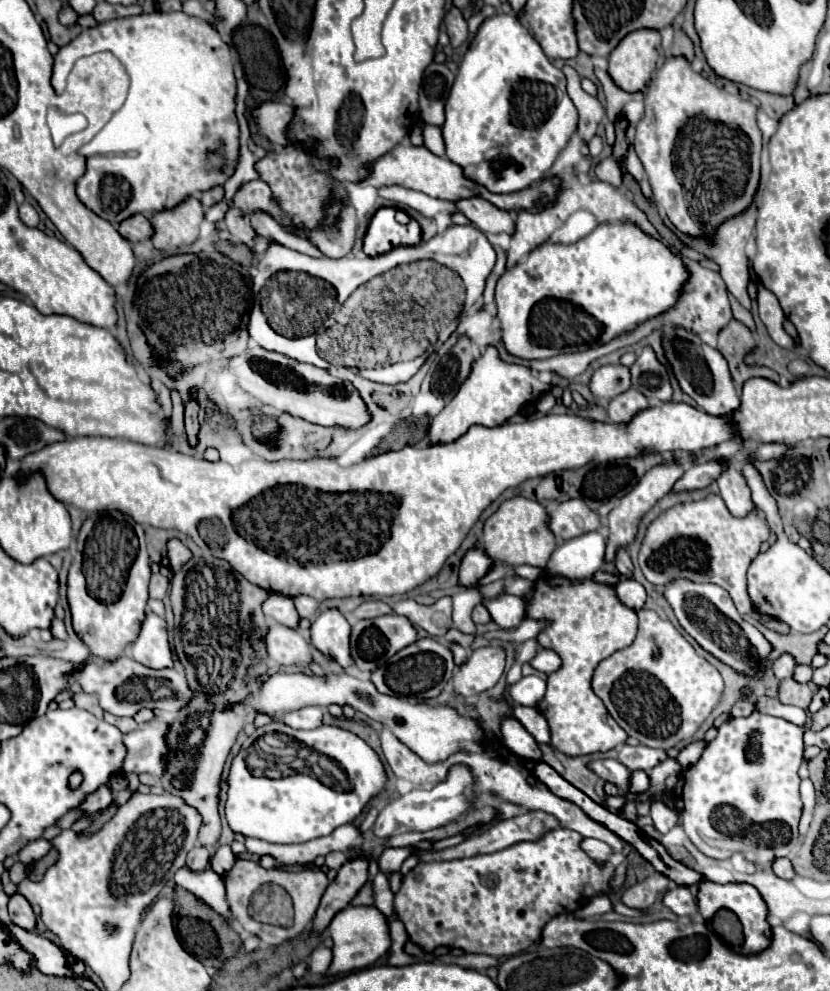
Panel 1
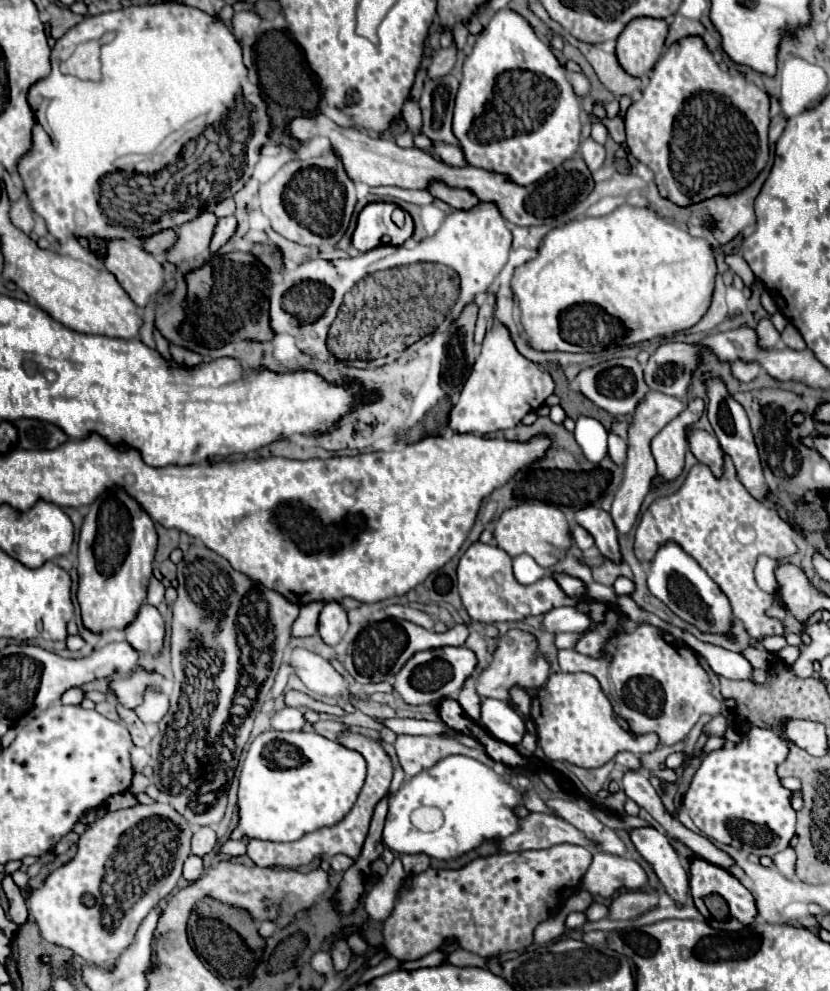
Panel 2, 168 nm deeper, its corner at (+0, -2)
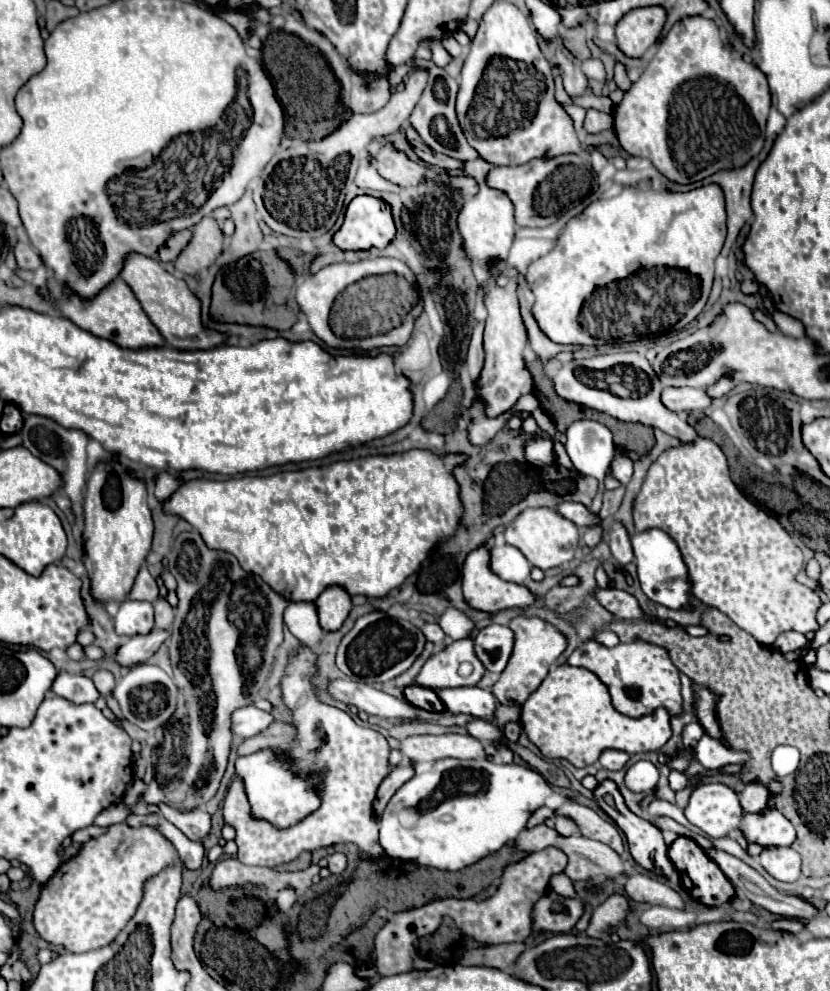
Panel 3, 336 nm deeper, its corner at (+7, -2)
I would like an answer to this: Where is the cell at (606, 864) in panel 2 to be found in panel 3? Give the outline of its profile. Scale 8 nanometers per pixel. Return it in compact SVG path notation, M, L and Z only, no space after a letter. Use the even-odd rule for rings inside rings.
M632 873L626 881L626 893L636 903L650 903L650 905L664 905L672 909L686 909L684 899L668 885L650 879L648 875Z

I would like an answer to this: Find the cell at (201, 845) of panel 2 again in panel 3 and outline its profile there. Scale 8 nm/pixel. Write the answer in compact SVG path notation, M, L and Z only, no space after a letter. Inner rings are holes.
M158 805L160 815L164 815L168 821L172 821L186 837L192 837L192 841L206 839L210 831L210 815L204 809L192 809L192 811L178 811L170 805Z

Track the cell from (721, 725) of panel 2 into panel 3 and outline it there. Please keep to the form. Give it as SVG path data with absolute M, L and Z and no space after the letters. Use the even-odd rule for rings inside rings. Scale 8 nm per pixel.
M690 723L690 725L686 725L684 727L684 731L682 731L682 743L684 743L684 749L688 749L688 751L692 751L694 747L696 747L696 743L698 743L698 739L704 735L704 729L702 729L702 725L700 723Z

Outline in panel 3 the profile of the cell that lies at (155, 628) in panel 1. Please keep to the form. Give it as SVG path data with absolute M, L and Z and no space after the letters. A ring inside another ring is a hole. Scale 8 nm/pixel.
M128 599L122 601L122 605L114 617L114 627L116 627L116 633L124 635L124 637L150 633L154 629L152 603L146 603L146 601L130 603Z

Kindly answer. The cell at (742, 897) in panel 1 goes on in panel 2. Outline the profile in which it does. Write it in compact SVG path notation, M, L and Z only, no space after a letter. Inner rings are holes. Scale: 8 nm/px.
M693 859L691 861L691 897L699 913L707 919L707 909L703 899L707 895L721 895L731 909L731 921L727 923L729 931L739 931L737 925L733 923L753 923L757 917L757 907L755 907L755 897L747 887L743 887L733 875L729 875L723 867L711 865L709 861L703 859Z

